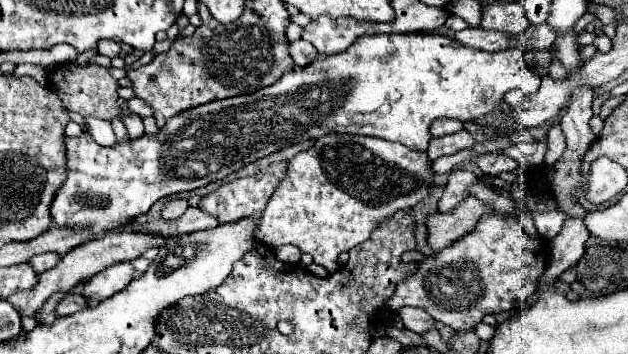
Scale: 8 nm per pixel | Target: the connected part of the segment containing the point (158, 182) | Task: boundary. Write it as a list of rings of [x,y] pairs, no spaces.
[[[412,33],[412,35],[362,35],[356,39],[356,43],[352,43],[346,51],[342,53],[334,53],[334,55],[326,55],[326,57],[318,57],[314,59],[310,65],[302,67],[302,69],[292,69],[288,73],[284,73],[274,85],[268,85],[264,89],[258,89],[256,93],[250,95],[238,95],[232,99],[220,99],[220,101],[212,101],[208,105],[200,105],[196,109],[188,109],[176,117],[172,117],[172,121],[168,121],[168,125],[164,129],[158,131],[156,137],[144,135],[140,139],[128,139],[122,143],[116,143],[114,147],[102,147],[98,145],[92,137],[88,135],[80,135],[80,137],[66,137],[66,157],[68,157],[68,177],[64,181],[64,185],[60,187],[60,191],[56,193],[54,201],[52,201],[52,219],[54,225],[72,225],[74,229],[80,229],[80,225],[92,225],[92,229],[96,229],[96,233],[104,233],[104,231],[112,231],[112,229],[120,229],[124,227],[124,221],[130,221],[142,213],[148,213],[148,209],[162,197],[168,197],[172,193],[182,193],[182,191],[194,191],[198,187],[206,187],[212,181],[220,181],[224,177],[228,177],[230,173],[246,167],[248,163],[266,157],[274,151],[280,151],[288,145],[296,145],[296,143],[306,143],[310,139],[320,139],[326,133],[354,133],[354,135],[368,135],[368,137],[380,137],[386,141],[398,141],[410,149],[418,149],[424,151],[428,147],[428,141],[432,139],[430,135],[430,125],[436,119],[448,117],[448,119],[458,119],[458,121],[470,121],[470,119],[478,119],[482,115],[492,113],[496,107],[502,105],[504,95],[512,89],[524,89],[526,95],[536,93],[540,87],[540,75],[536,75],[524,61],[524,53],[520,49],[506,49],[506,51],[480,51],[480,49],[472,49],[466,47],[462,43],[458,43],[454,37],[446,37],[446,35],[434,35],[434,33]]]

